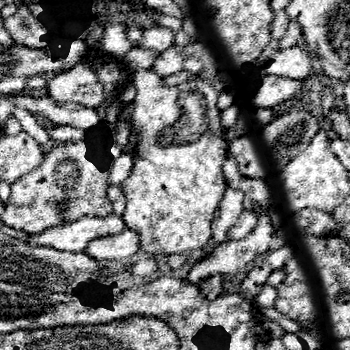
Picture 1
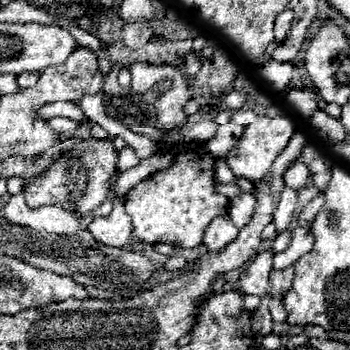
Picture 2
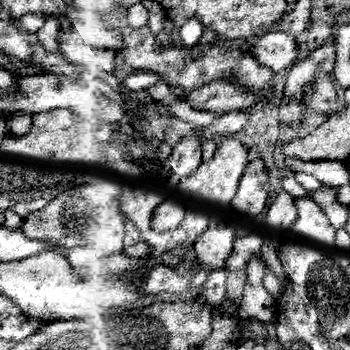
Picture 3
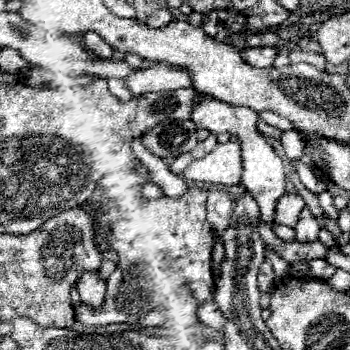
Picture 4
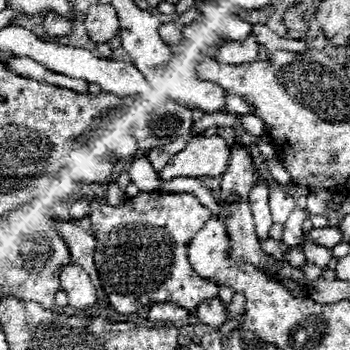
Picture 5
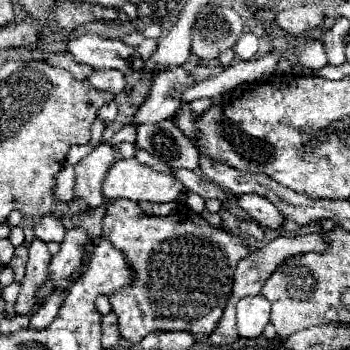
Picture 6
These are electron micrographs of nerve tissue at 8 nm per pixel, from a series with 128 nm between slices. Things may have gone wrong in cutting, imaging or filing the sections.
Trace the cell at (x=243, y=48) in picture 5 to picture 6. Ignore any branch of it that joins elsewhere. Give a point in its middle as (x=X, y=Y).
(x=114, y=81)

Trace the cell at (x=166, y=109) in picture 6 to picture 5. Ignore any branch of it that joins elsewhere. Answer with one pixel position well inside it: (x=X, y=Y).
(x=117, y=76)

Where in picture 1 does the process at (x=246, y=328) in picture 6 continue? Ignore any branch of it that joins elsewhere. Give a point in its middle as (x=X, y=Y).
(x=121, y=246)

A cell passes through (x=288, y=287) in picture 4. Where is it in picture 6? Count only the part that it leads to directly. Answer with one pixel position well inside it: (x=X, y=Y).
(x=74, y=335)

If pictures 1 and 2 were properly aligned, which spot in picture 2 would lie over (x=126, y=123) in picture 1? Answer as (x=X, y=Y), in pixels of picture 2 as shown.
(x=117, y=110)

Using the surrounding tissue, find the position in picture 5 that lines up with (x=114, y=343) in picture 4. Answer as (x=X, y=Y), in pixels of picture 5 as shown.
(x=94, y=319)

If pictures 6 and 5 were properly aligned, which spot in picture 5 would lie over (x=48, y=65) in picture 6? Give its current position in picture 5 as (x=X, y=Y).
(x=286, y=49)

